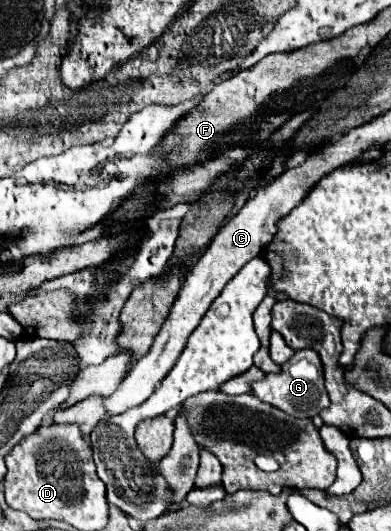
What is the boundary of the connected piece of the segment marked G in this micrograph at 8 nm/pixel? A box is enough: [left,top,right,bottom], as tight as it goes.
[250,348,330,418]

